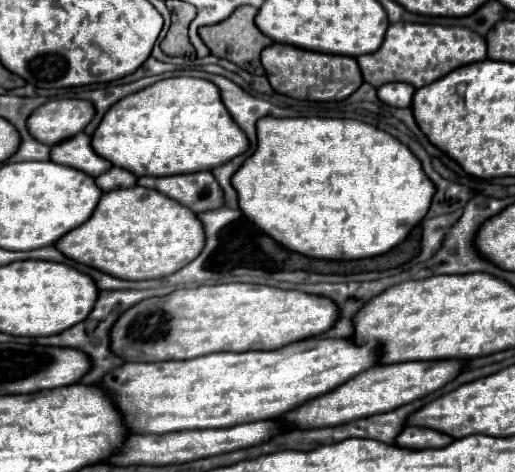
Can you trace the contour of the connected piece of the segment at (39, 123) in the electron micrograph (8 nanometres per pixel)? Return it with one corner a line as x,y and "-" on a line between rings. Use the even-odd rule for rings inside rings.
78,98
50,100
28,118
30,134
44,144
58,144
82,132
94,118
94,104

